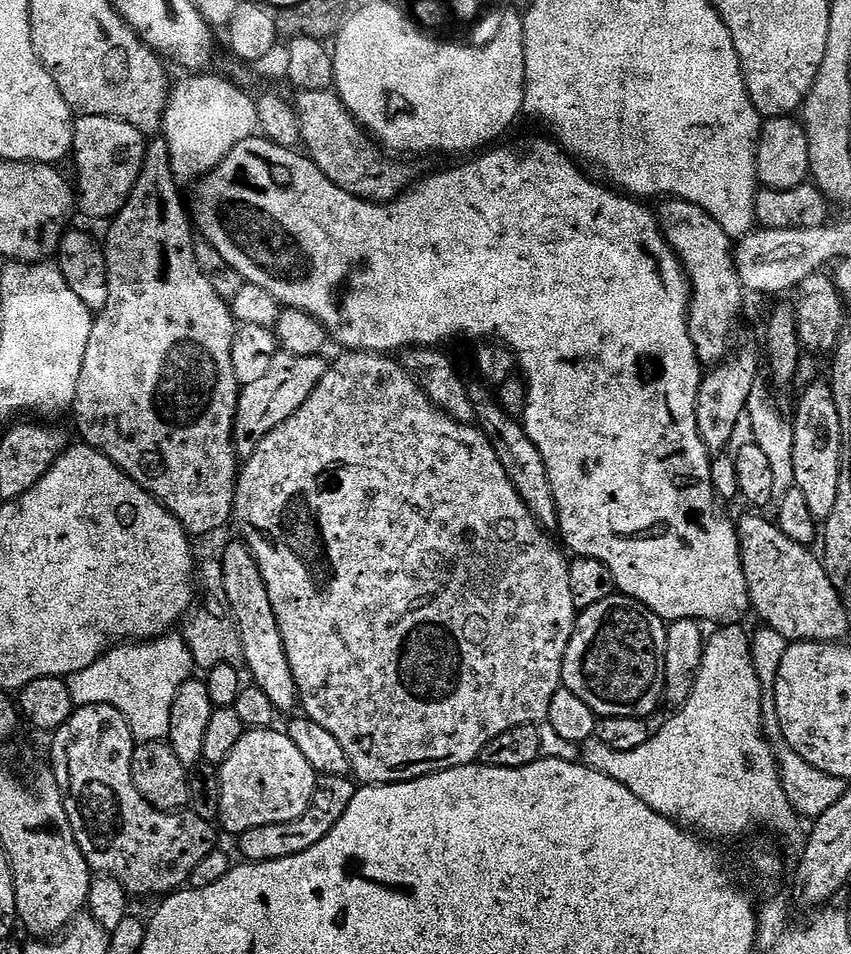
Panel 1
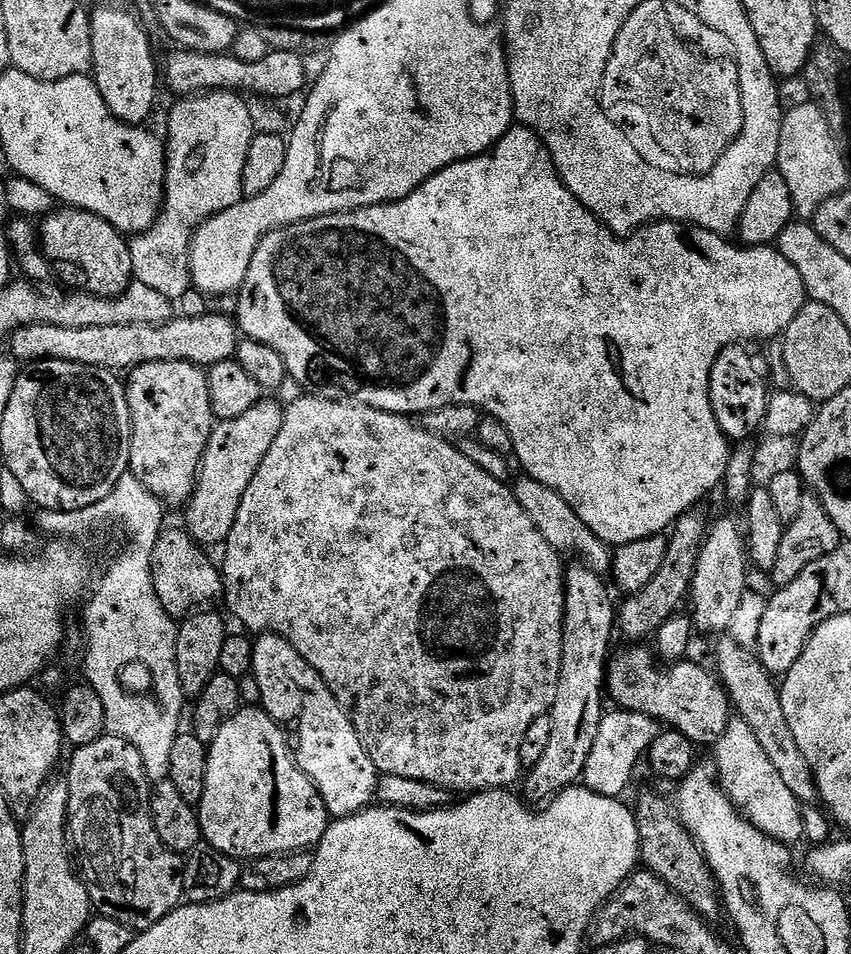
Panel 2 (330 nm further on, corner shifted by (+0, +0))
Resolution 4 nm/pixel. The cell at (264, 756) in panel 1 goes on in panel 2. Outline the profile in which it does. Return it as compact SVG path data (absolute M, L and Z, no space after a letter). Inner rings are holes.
M267 714L244 715L231 716L209 745L206 786L198 802L203 839L219 852L235 854L240 858L282 856L286 852L315 849L330 823L330 813L324 799L311 777L297 764L290 740L288 744L281 724Z

